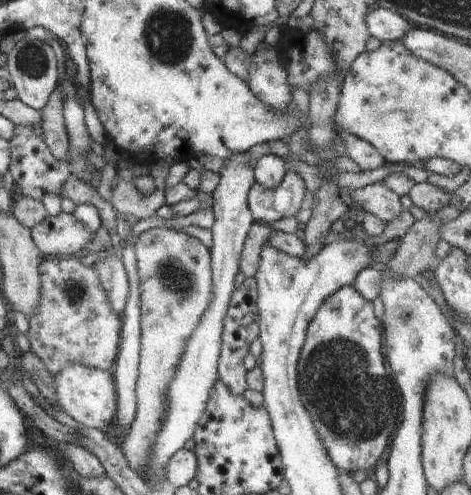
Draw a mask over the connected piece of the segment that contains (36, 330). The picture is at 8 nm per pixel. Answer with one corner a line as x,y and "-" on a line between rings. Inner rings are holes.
80,255
43,258
40,266
39,305
29,319
28,334
31,351
45,364
52,377
68,365
79,364
103,371
110,370
116,360
121,341
121,320
110,306
99,274
80,263

